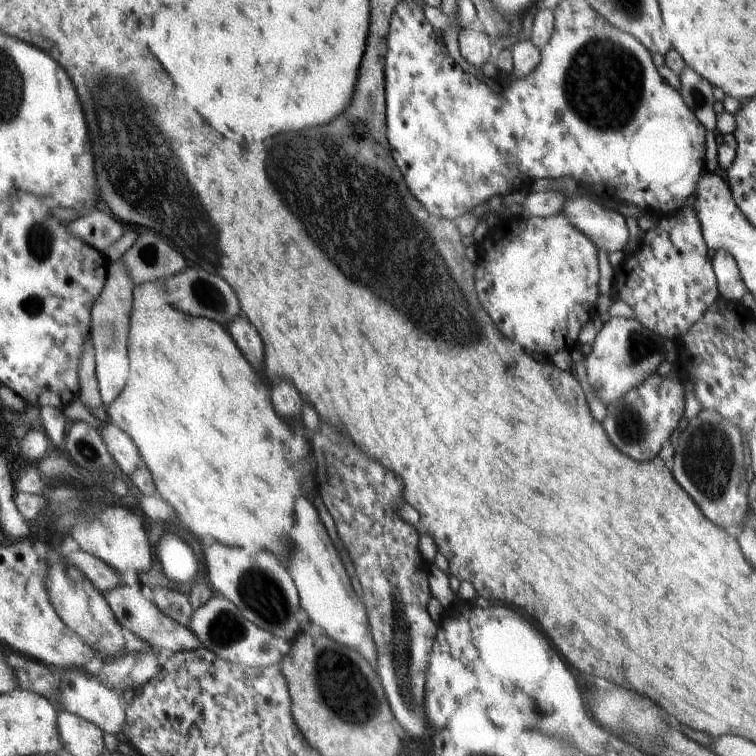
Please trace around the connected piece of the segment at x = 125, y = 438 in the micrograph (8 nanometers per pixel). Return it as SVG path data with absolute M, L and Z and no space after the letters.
M107 423L102 427L103 429L99 430L102 440L112 458L117 462L120 473L127 479L127 476L131 475L134 470L138 470L136 466L140 464L141 458L136 444L126 432L120 430L114 423Z

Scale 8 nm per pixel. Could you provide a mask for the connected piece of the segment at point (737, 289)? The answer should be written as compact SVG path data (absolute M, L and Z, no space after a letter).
M718 250L715 257L711 260L711 263L716 275L718 294L728 300L740 302L744 294L749 291L743 283L734 258L728 252Z

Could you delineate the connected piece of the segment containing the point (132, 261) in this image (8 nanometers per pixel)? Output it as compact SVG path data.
M140 232L123 256L135 285L170 278L187 268L184 256L152 232Z

